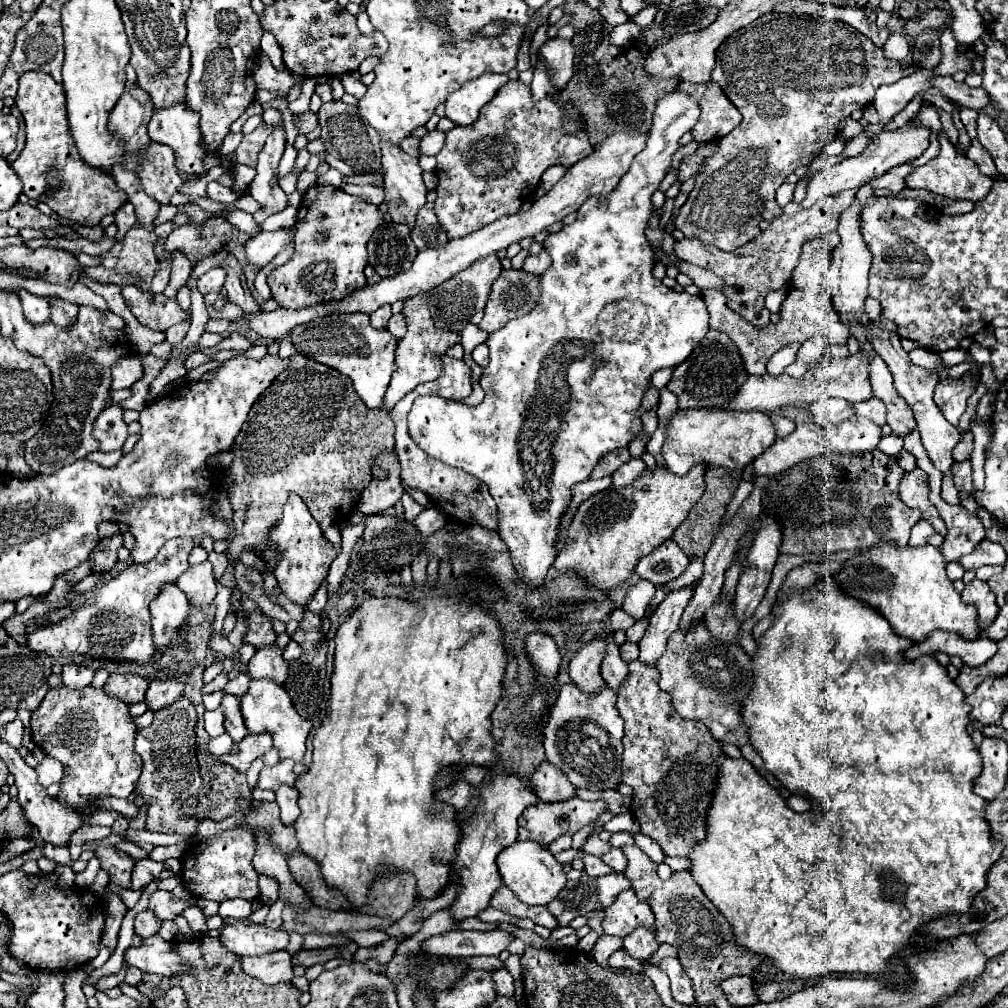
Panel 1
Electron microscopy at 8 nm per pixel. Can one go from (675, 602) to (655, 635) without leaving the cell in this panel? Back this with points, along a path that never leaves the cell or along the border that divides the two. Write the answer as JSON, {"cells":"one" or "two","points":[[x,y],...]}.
{"cells":"one","points":[[667,610]]}

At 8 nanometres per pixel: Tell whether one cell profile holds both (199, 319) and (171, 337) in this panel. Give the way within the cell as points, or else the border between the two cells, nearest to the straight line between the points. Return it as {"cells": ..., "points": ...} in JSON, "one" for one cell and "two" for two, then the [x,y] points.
{"cells":"two","points":[[171,346],[179,346],[179,344],[182,343],[182,341],[186,338],[186,335],[188,334],[190,328],[190,321],[192,321],[191,319]]}

